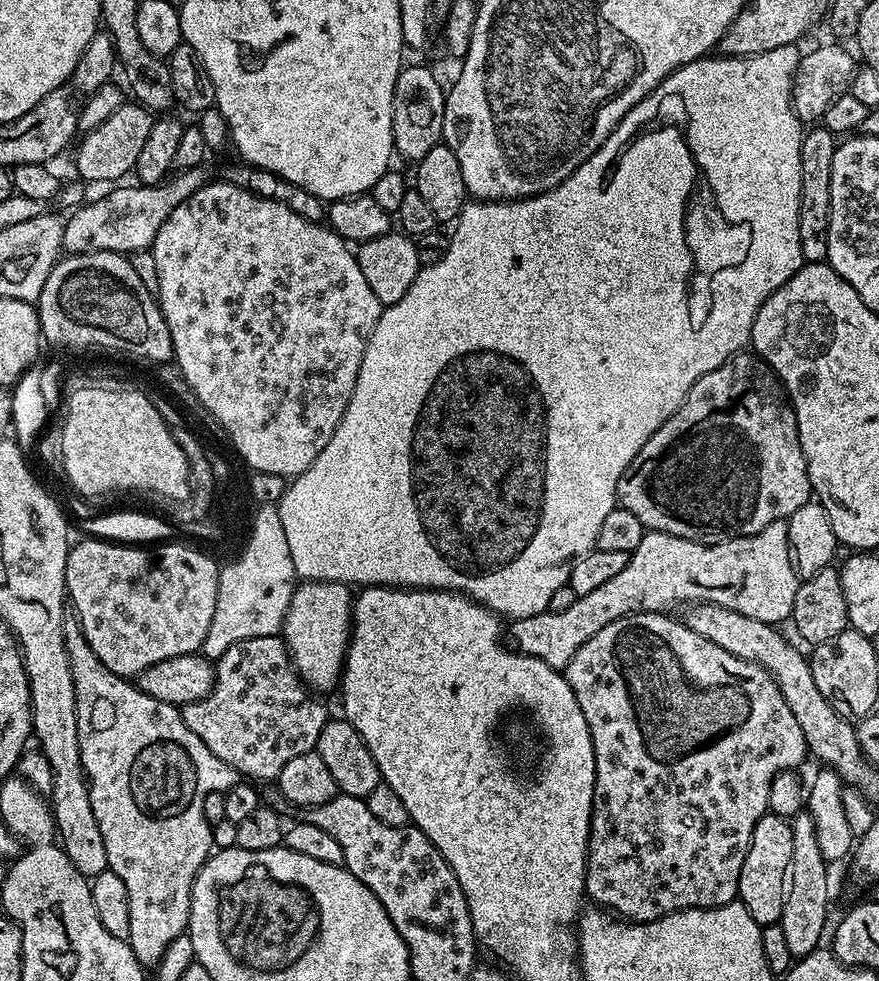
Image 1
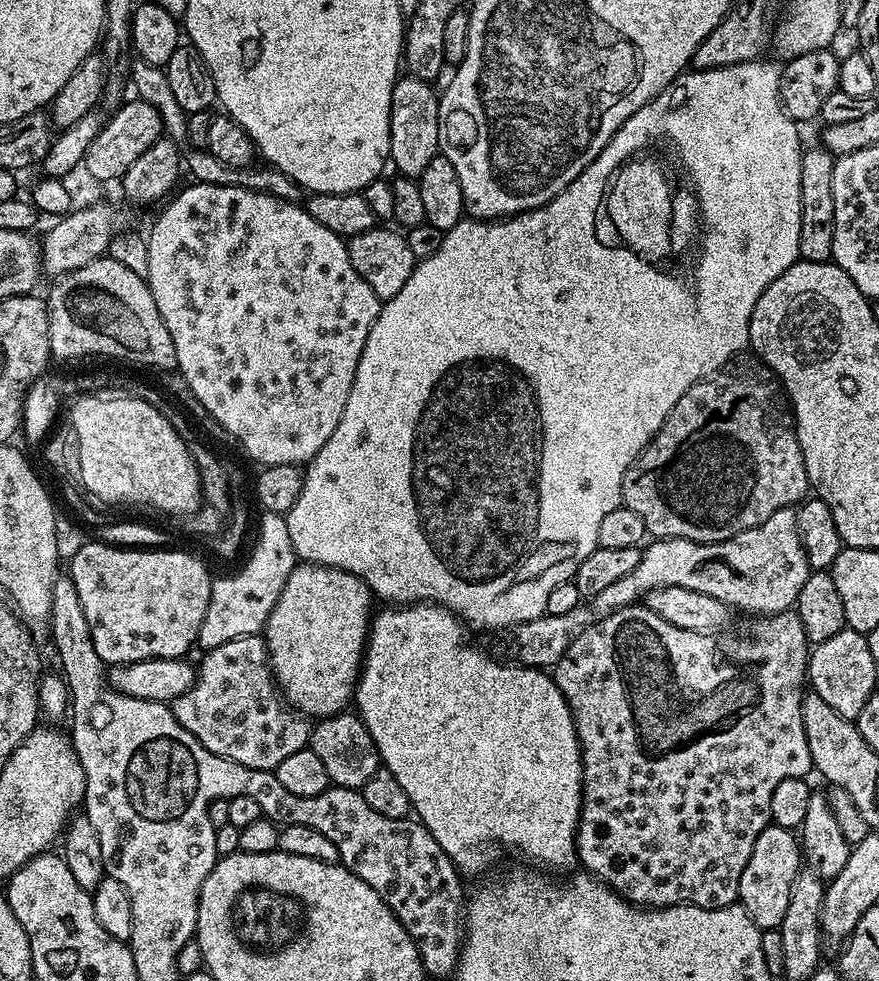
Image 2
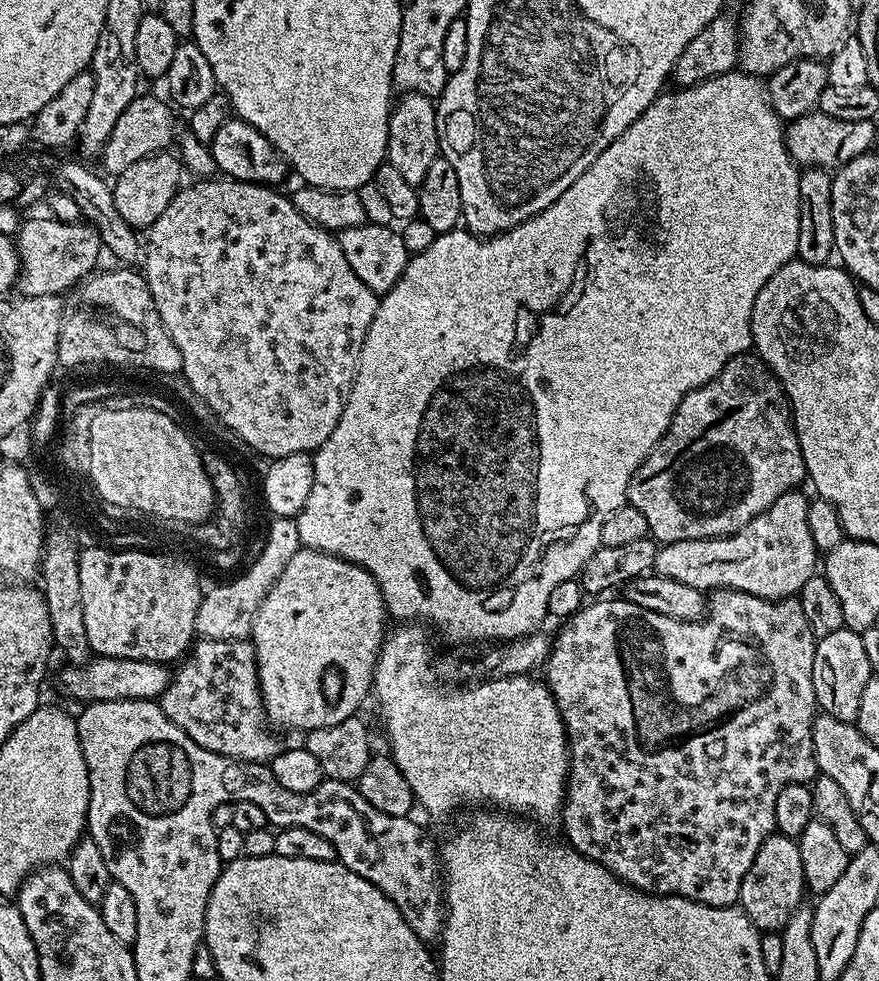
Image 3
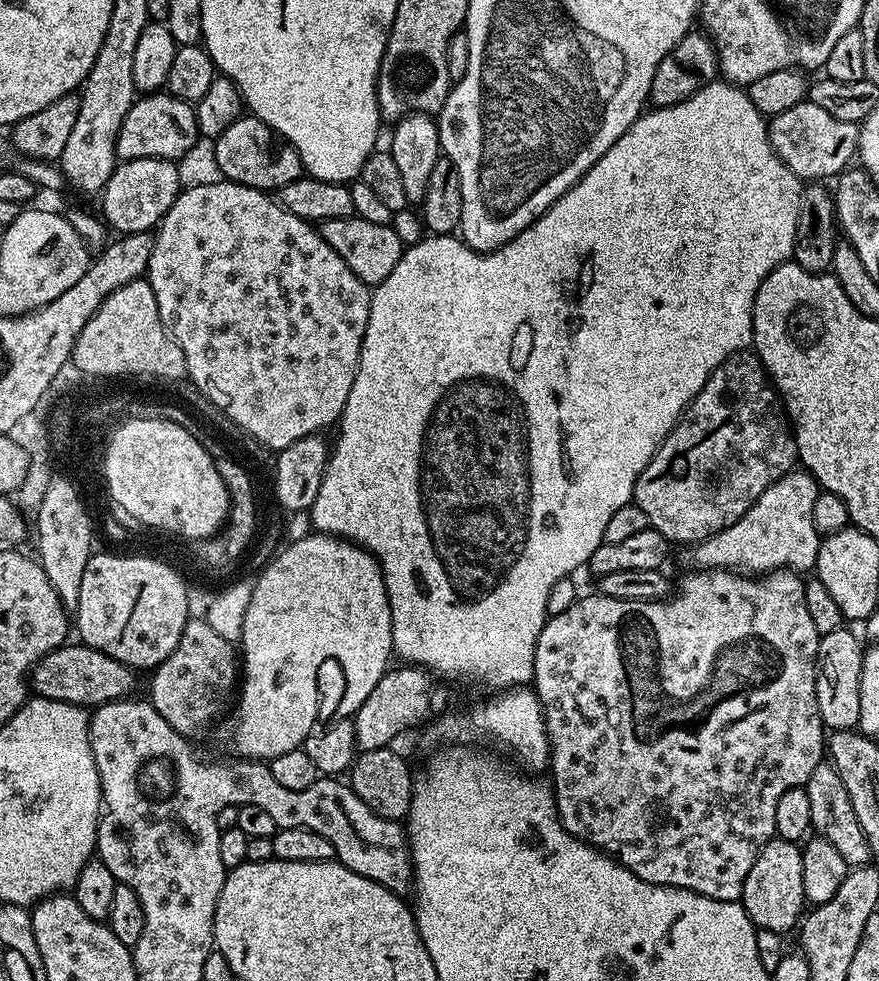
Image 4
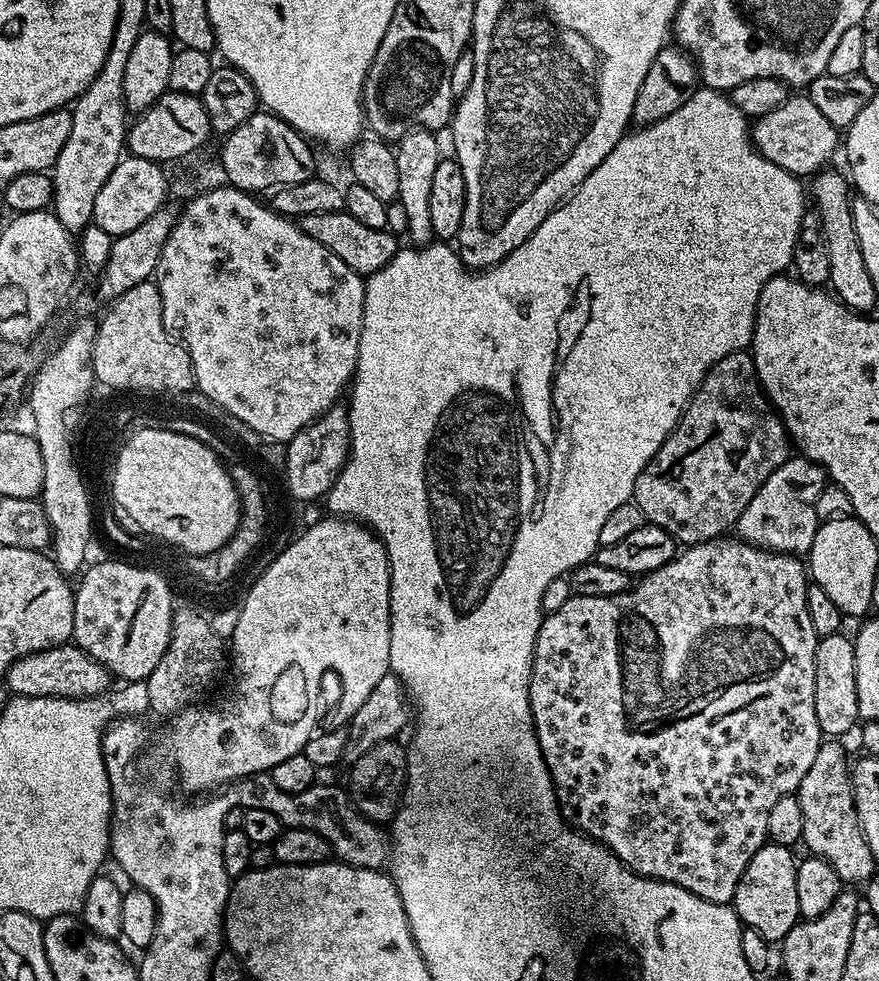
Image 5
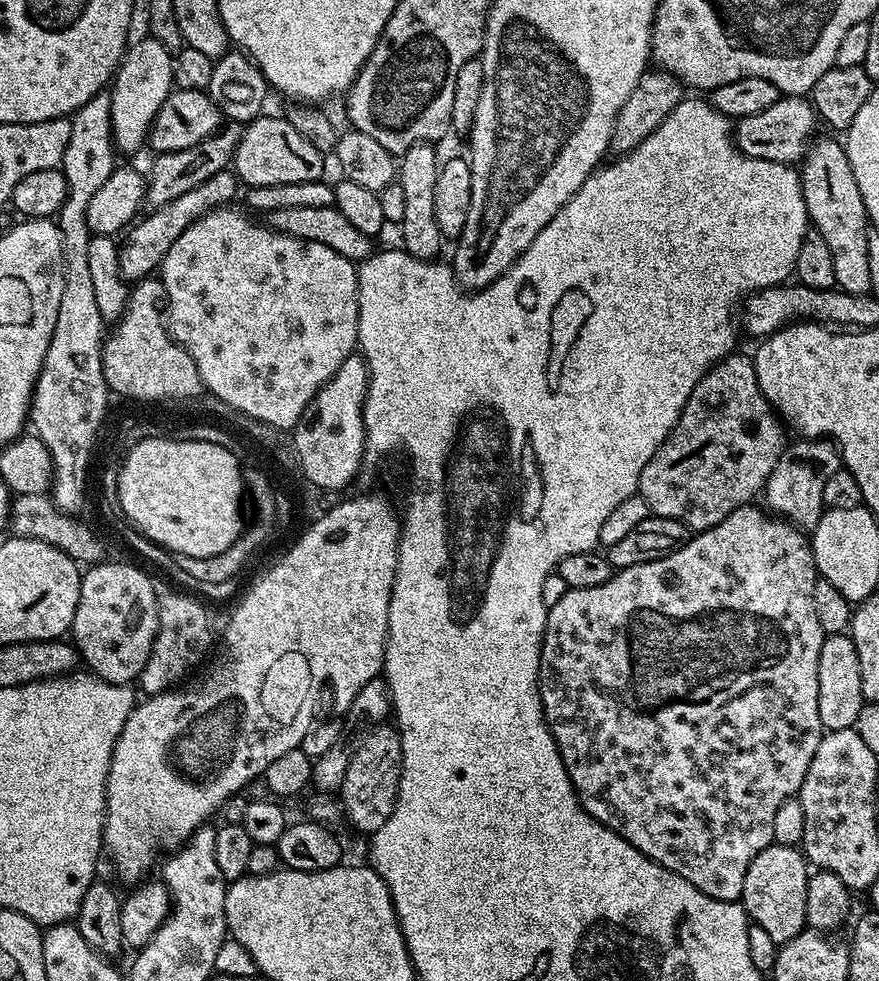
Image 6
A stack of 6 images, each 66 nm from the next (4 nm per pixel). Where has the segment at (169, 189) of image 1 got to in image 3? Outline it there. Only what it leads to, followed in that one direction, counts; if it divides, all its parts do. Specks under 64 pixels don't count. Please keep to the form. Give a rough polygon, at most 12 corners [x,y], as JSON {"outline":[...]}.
{"outline":[[87,222],[21,223],[20,296],[60,296],[97,267]]}

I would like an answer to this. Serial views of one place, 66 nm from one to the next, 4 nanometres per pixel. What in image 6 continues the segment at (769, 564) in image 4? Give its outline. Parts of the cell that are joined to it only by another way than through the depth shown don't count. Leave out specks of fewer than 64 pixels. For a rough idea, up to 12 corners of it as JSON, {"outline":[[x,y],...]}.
{"outline":[[828,438],[789,443],[762,489],[767,511],[811,530],[842,468]]}

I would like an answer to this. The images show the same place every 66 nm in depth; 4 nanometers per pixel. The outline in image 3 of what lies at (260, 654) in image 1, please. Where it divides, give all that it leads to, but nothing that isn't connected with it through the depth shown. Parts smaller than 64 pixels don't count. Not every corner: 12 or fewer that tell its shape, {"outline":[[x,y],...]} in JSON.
{"outline":[[197,639],[160,695],[198,746],[271,762],[251,639]]}

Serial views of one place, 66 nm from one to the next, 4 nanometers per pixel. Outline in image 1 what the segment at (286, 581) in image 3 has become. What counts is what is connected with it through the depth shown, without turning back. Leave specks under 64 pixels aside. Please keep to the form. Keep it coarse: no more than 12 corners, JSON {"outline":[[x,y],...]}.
{"outline":[[295,585],[282,639],[296,673],[337,687],[352,635],[353,593]]}

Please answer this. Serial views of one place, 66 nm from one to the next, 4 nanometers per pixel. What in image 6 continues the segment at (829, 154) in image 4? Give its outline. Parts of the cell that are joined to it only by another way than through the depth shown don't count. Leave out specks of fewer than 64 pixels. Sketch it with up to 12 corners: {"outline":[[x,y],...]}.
{"outline":[[783,95],[738,120],[746,157],[796,164],[818,117],[807,97]]}

